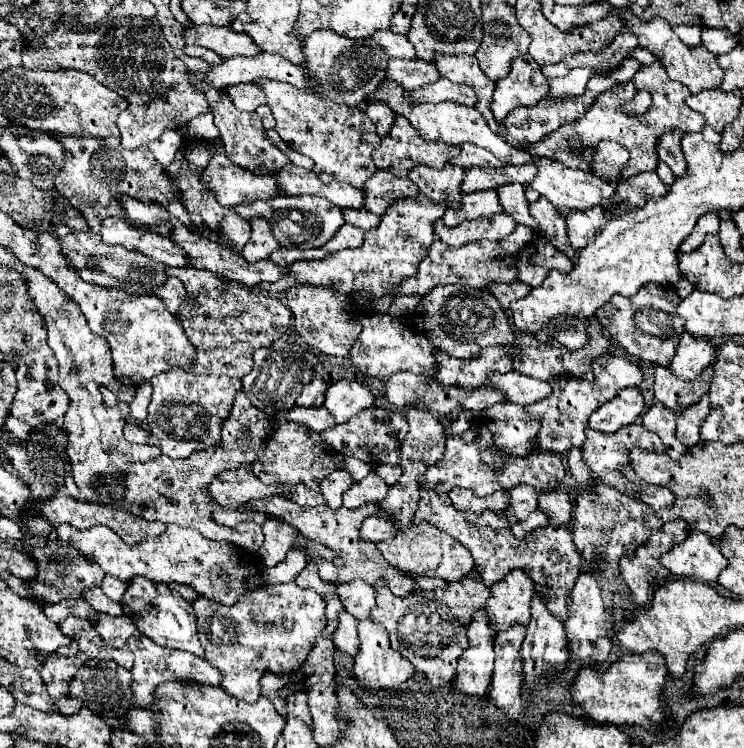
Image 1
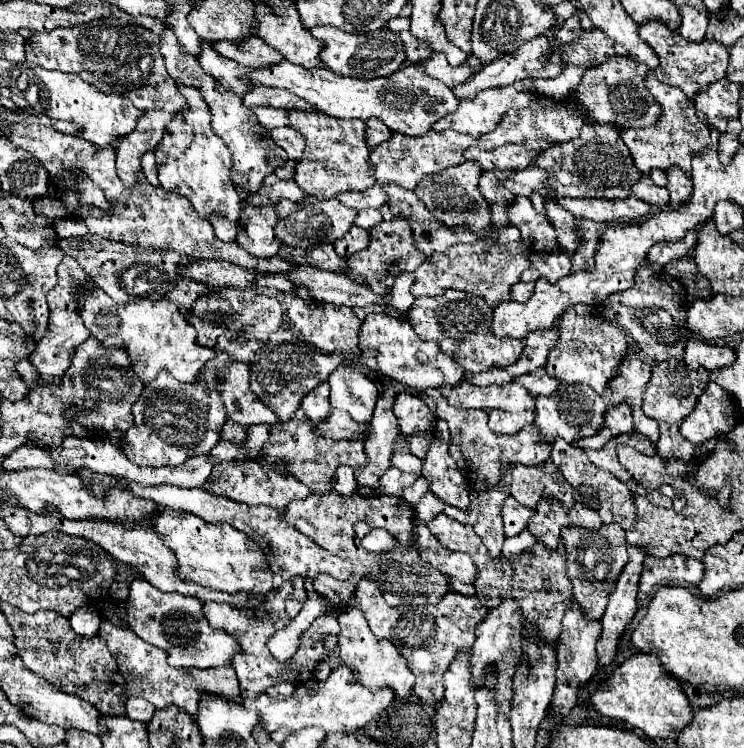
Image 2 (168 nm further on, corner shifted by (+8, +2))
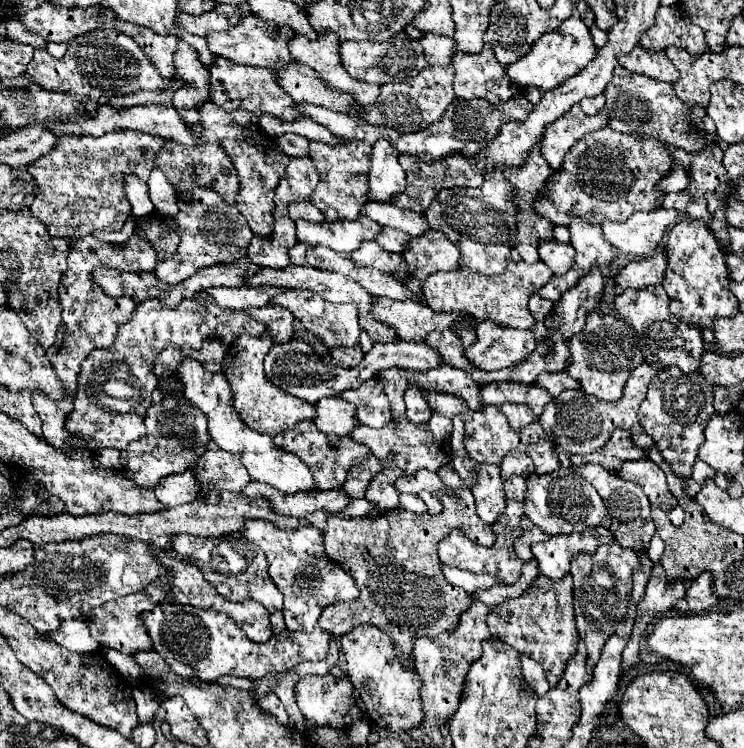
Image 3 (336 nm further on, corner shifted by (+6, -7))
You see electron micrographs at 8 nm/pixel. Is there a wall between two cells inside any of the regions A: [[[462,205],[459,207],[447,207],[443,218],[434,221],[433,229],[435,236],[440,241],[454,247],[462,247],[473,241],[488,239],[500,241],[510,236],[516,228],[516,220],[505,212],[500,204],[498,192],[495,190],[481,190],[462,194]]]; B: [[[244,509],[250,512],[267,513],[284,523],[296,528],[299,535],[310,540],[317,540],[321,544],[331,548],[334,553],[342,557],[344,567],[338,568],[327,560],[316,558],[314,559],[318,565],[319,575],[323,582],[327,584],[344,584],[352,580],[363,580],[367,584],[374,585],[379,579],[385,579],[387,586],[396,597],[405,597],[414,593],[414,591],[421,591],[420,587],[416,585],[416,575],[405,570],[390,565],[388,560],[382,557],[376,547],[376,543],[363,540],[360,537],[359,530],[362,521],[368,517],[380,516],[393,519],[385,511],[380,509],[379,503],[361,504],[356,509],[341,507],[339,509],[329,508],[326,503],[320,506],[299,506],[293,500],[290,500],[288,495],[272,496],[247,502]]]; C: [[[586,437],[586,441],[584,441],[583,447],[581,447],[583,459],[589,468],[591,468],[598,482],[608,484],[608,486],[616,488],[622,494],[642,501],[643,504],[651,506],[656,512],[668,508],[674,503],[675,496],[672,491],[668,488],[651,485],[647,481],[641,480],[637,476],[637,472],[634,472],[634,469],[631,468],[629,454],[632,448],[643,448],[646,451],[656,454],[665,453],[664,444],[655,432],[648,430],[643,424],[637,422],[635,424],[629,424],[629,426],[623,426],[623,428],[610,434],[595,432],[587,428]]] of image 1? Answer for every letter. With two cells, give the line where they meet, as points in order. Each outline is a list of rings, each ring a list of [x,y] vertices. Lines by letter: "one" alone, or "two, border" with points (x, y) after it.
A: two, border (504, 211), (476, 219), (464, 220), (451, 226), (446, 224), (441, 218)
B: one
C: one

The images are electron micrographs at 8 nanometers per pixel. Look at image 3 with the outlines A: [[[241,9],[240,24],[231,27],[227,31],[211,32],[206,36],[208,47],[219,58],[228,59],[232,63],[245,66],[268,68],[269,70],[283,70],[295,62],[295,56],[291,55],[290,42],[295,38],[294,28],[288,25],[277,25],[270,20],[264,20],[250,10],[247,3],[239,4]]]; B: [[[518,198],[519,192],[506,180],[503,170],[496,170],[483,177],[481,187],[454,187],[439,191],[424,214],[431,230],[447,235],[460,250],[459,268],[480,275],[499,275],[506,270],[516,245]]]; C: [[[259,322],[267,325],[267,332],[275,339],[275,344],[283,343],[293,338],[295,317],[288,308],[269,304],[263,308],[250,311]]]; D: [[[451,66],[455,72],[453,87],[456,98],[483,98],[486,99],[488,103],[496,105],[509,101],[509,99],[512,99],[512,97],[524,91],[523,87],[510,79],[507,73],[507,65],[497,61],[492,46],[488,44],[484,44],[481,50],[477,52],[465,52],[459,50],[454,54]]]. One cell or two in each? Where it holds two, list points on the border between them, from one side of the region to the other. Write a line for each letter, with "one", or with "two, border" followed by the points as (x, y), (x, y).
A: one
B: one
C: one
D: one

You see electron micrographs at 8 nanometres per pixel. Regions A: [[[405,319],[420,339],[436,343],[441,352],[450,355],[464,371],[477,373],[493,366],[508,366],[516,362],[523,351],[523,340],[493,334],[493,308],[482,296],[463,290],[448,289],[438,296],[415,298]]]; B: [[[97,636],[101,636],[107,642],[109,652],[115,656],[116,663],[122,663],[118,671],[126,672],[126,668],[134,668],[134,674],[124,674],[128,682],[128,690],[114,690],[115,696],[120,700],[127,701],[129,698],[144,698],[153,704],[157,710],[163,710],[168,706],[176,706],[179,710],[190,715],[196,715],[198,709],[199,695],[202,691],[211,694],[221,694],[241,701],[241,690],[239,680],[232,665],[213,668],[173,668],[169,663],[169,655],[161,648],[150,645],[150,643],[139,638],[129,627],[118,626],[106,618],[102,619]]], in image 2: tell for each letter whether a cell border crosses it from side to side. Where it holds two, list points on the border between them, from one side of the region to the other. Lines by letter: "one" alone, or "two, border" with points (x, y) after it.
A: one
B: one

